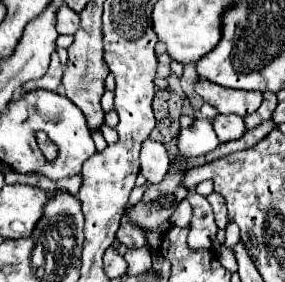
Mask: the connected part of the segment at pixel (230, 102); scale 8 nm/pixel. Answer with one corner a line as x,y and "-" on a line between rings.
199,79
195,85
197,95
203,97
205,103
219,109
219,113
235,113
235,115
251,115
261,105
263,97
259,91
241,91
241,89
225,89
221,85
213,85
211,81

